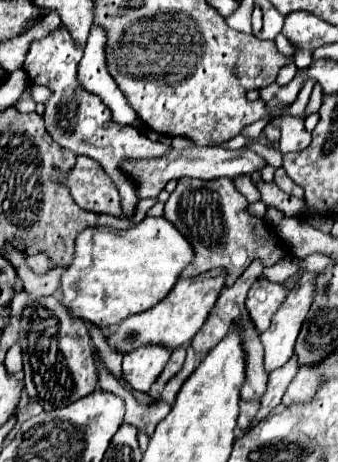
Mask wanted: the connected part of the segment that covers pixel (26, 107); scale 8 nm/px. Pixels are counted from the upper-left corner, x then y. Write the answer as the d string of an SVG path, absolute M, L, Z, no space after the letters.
M31 84L26 87L22 93L21 100L16 105L16 108L20 113L29 113L35 111L36 103L30 96L30 87Z

